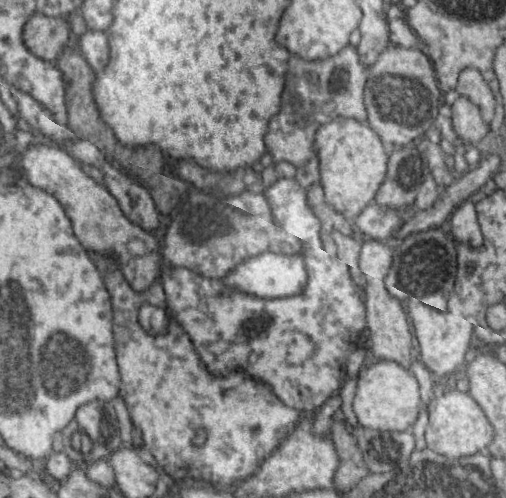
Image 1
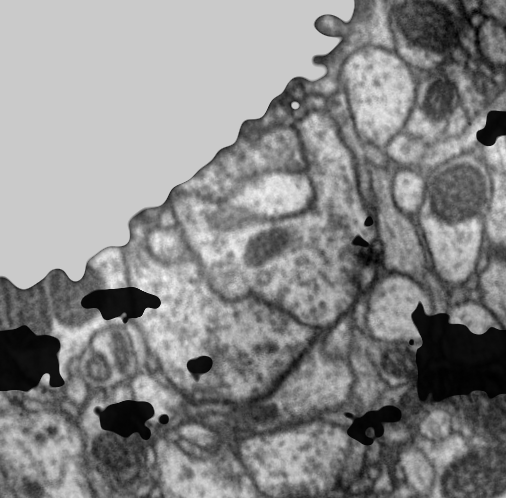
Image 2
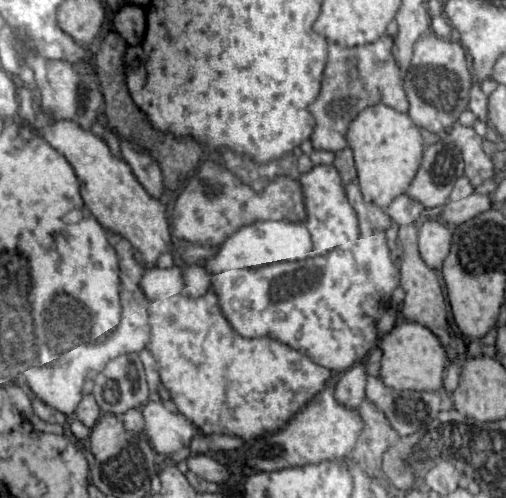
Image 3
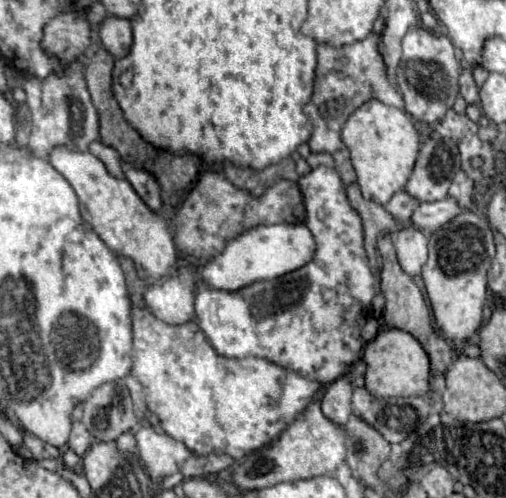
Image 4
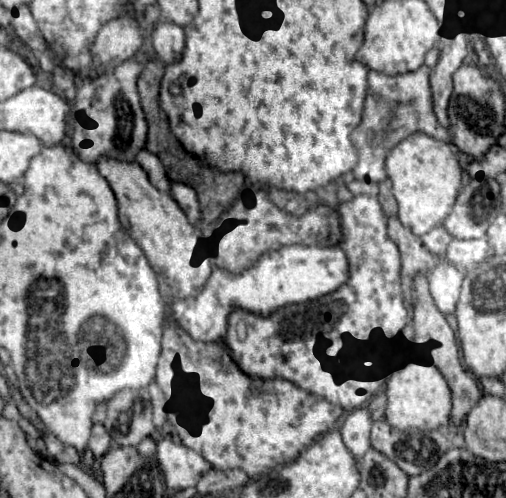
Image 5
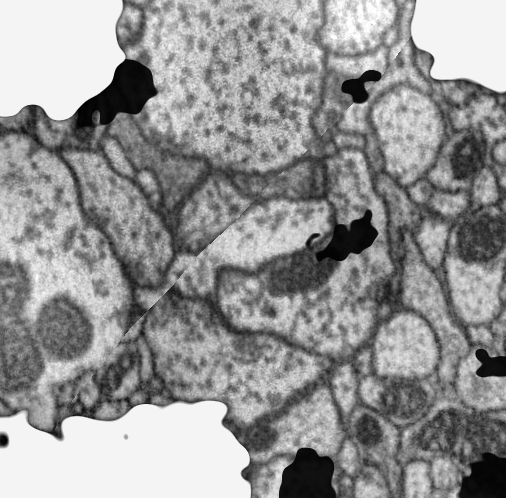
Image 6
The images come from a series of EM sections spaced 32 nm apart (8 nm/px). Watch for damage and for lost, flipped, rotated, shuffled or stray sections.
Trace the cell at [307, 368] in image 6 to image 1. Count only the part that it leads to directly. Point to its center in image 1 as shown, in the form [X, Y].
[170, 394]

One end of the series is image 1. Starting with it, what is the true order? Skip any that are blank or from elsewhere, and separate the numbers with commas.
1, 2, 3, 4, 5, 6

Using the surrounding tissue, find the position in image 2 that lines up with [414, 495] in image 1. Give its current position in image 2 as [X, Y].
[433, 406]

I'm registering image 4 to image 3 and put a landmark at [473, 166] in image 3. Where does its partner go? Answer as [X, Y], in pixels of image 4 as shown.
[470, 156]

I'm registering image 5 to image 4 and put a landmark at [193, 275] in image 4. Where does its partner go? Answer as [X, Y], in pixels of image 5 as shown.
[226, 290]

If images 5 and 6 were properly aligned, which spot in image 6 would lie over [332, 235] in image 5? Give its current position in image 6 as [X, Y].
[318, 187]

